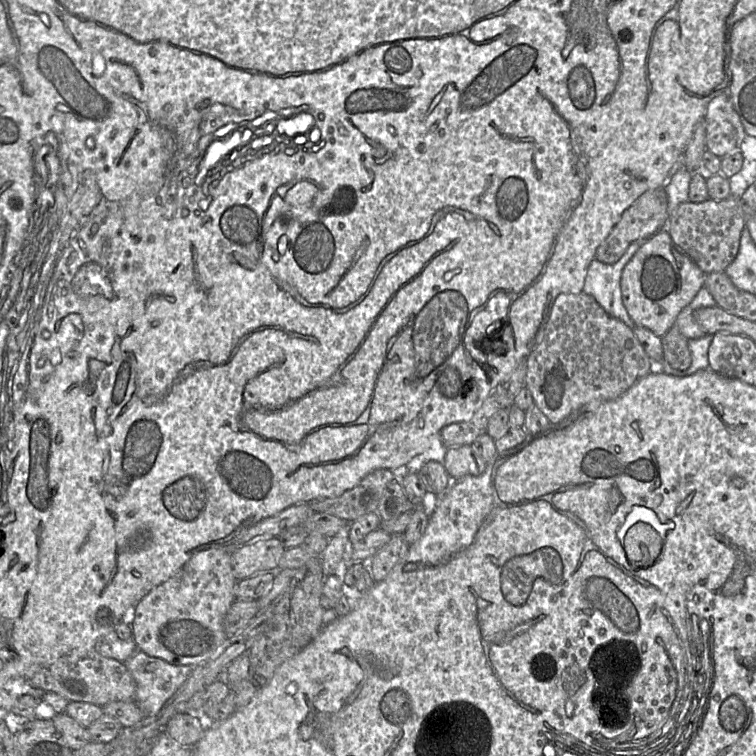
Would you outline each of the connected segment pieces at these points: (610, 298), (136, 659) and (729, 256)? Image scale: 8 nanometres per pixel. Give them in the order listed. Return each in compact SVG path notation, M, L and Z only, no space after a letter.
M638 239L632 242L614 264L605 264L594 258L588 267L582 290L591 295L606 313L622 321L631 329L635 324L623 304L620 280L624 267L645 240Z
M139 650L123 662L123 665L135 681L134 703L144 717L157 715L193 669L192 666L171 665Z
M730 195L723 200L708 198L700 203L686 201L669 215L666 230L675 245L705 273L722 272L736 257L746 217L740 198Z

